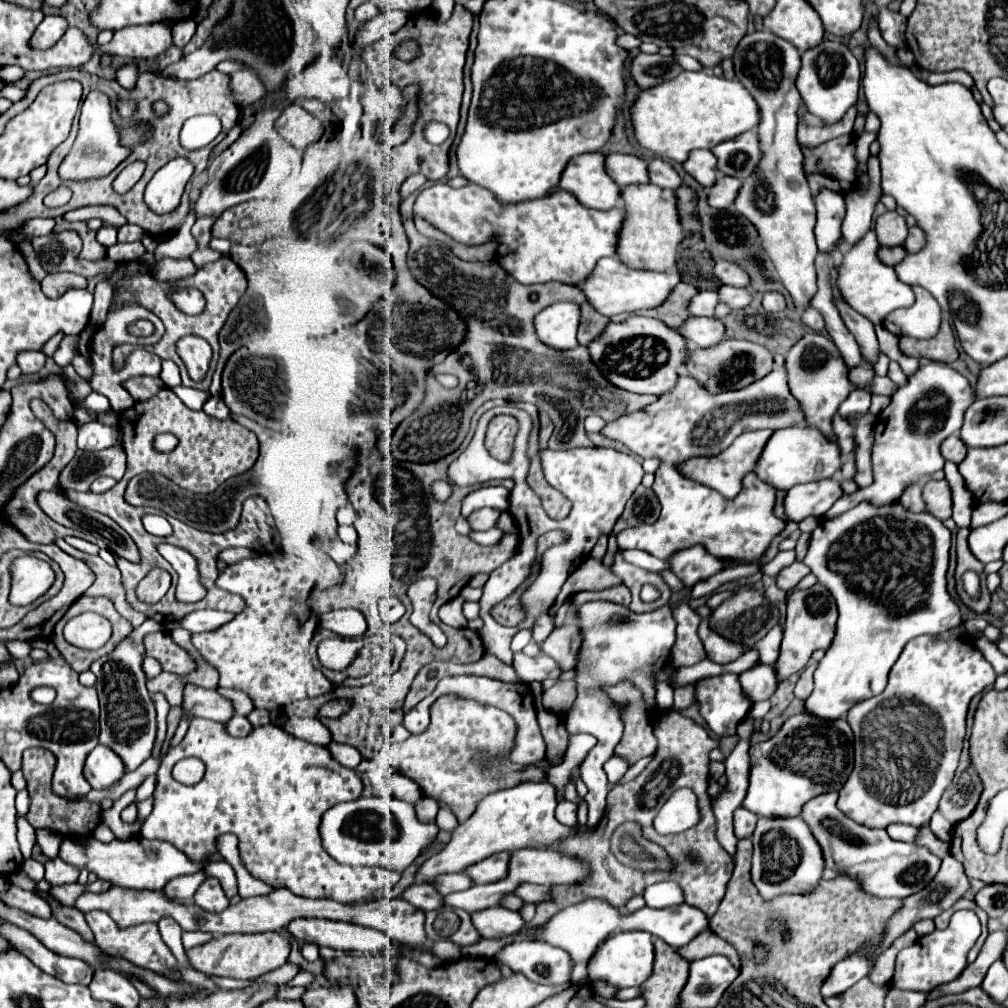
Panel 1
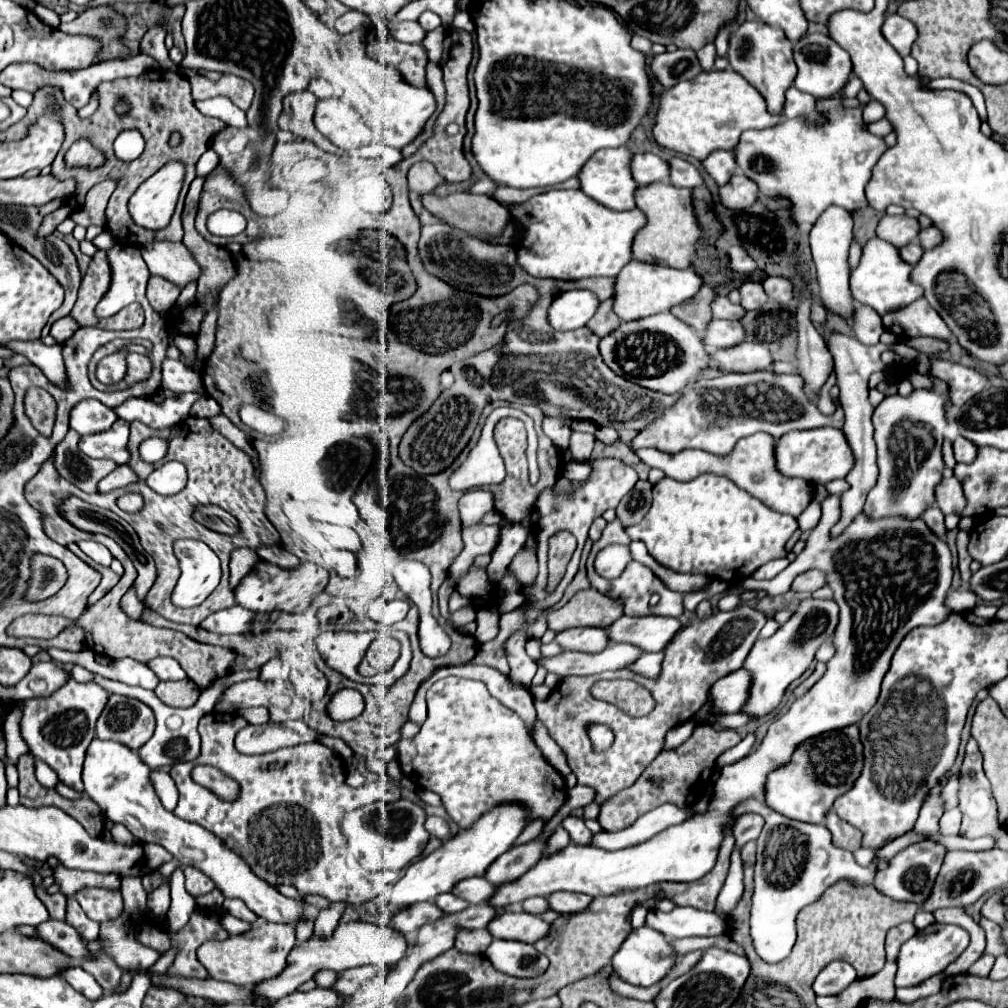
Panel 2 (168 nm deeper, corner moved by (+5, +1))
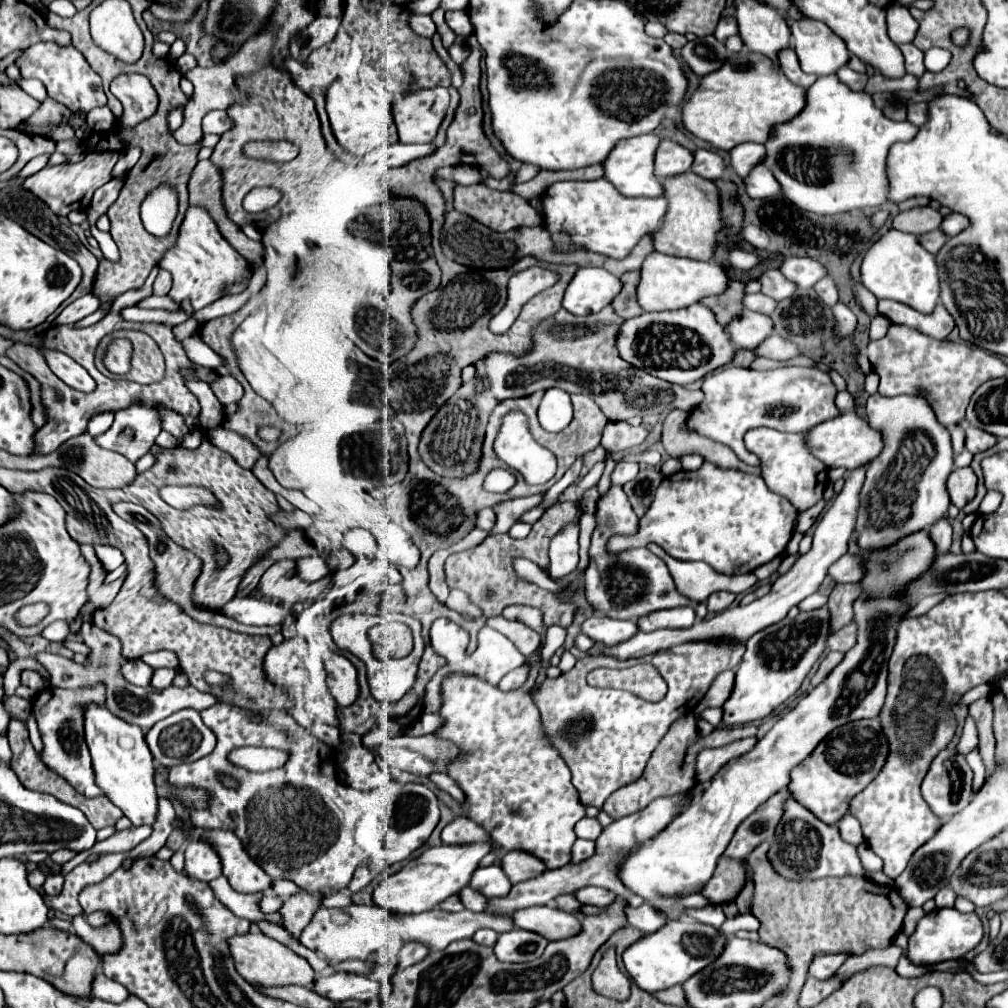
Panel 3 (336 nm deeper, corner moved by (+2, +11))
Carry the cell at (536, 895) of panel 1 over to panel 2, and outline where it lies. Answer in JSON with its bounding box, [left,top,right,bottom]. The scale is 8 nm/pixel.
[548,891,592,913]

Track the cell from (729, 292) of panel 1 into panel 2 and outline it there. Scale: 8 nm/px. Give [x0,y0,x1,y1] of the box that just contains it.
[742,281,768,309]

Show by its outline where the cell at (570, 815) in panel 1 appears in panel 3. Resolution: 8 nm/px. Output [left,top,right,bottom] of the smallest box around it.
[575,817,601,839]

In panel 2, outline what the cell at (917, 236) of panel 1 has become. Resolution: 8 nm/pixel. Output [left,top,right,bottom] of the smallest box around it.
[920,227,944,249]

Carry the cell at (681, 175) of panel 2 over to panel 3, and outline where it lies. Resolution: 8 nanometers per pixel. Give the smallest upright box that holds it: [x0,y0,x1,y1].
[691,149,725,181]

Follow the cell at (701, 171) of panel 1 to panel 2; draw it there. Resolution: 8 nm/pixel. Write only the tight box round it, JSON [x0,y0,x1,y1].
[702,151,736,185]

